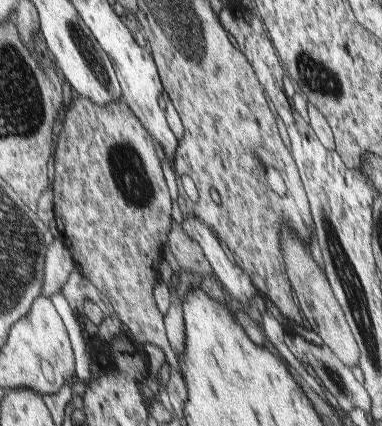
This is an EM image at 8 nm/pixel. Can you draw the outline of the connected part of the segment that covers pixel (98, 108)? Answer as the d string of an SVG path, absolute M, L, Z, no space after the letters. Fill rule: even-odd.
M73 97L72 103L66 109L62 129L56 141L56 157L54 157L54 183L52 183L54 223L58 223L58 231L61 234L61 242L68 248L74 264L79 273L86 281L106 297L114 315L118 318L120 325L124 325L130 332L131 339L140 346L155 345L164 353L167 365L179 371L178 360L166 339L164 329L164 313L160 313L160 305L156 305L156 285L160 285L160 265L164 265L164 259L169 253L168 236L176 221L172 220L172 209L176 209L176 201L170 199L170 191L164 183L163 158L160 145L156 145L156 137L151 137L143 123L132 113L127 102L123 100L108 101L104 105L98 105L85 97Z

